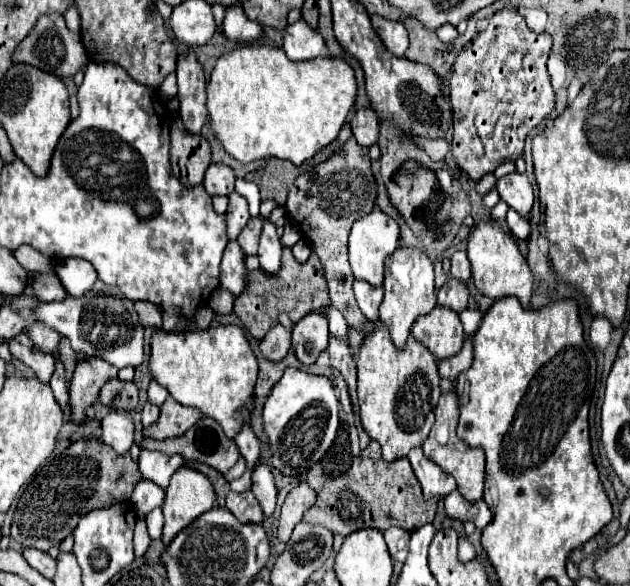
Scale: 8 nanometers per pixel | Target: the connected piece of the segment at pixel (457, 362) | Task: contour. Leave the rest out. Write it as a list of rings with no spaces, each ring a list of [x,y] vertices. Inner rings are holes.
[[[466,335],[464,345],[462,345],[462,349],[460,349],[456,355],[438,361],[438,373],[440,373],[440,377],[456,379],[462,371],[466,371],[466,367],[470,367],[470,363],[472,363],[472,355],[474,355],[472,335]]]

